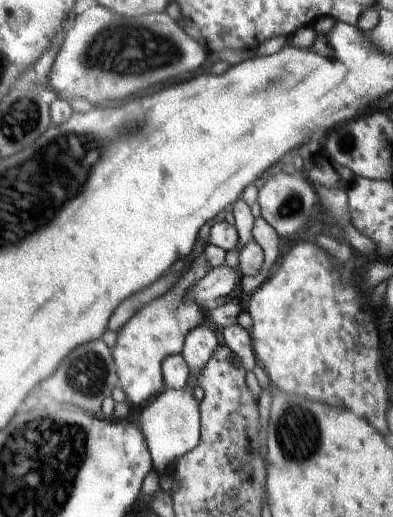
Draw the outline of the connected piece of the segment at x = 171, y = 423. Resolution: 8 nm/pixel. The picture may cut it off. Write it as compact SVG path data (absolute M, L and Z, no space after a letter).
M192 387L174 390L164 388L153 402L143 407L143 413L139 417L139 429L143 431L143 437L147 441L149 453L155 471L165 474L167 467L195 449L200 442L201 416L199 413L199 401L193 395Z

